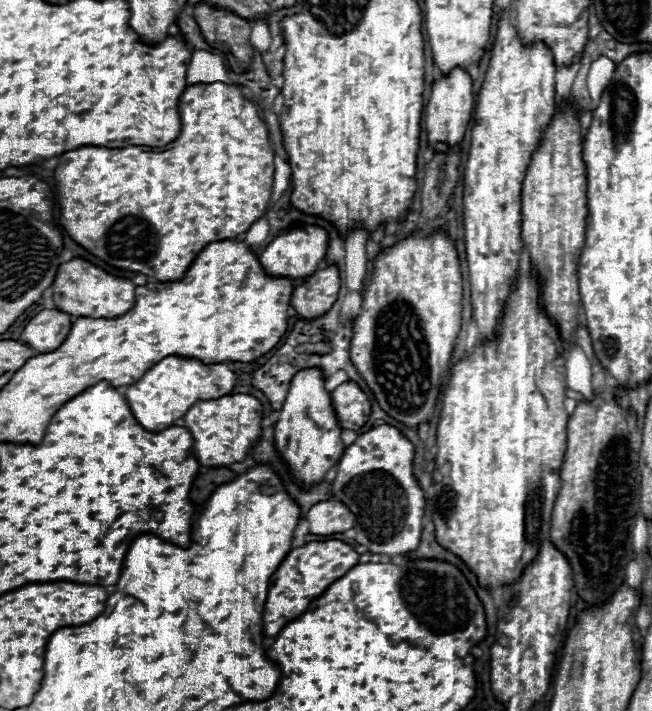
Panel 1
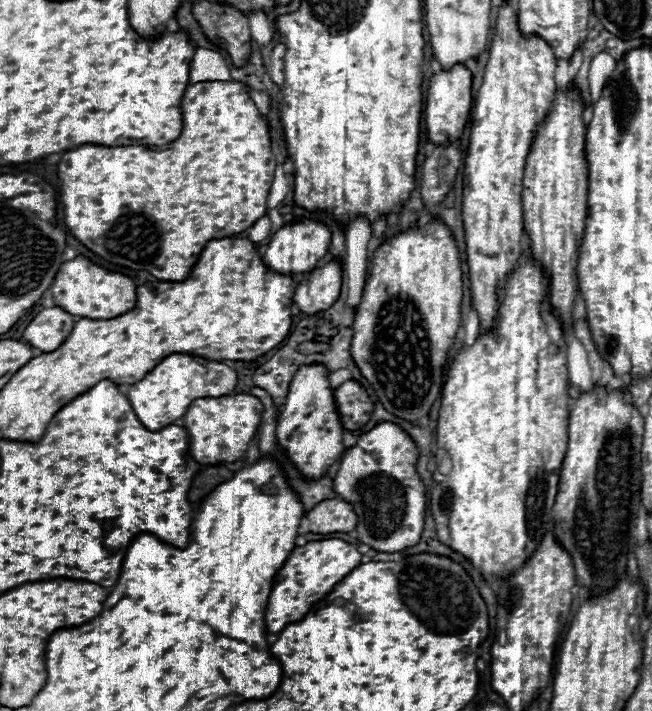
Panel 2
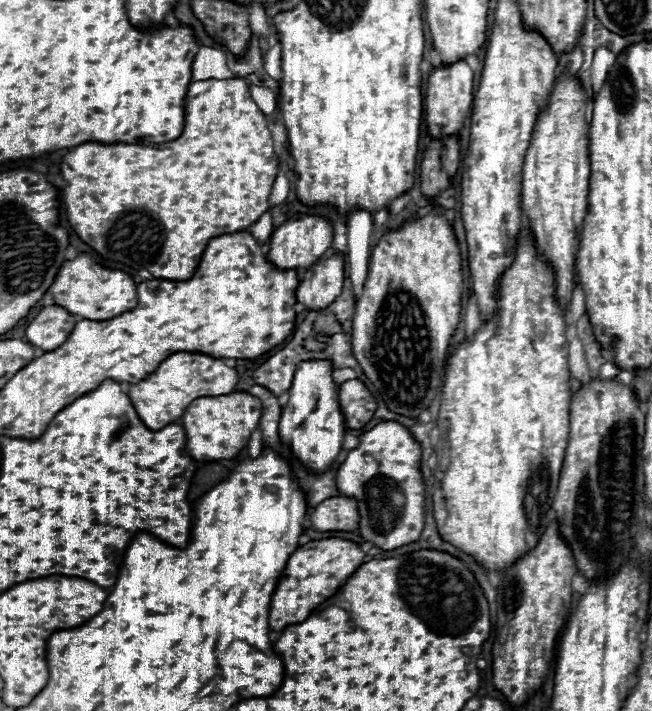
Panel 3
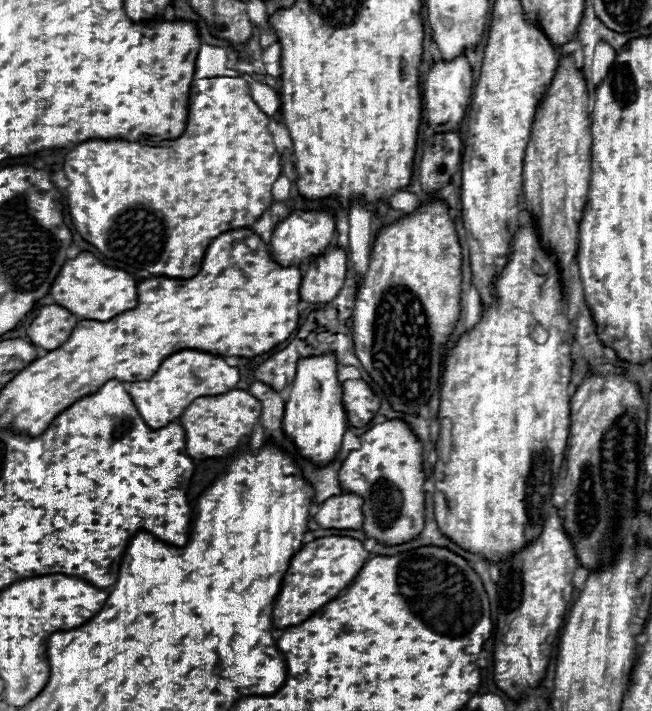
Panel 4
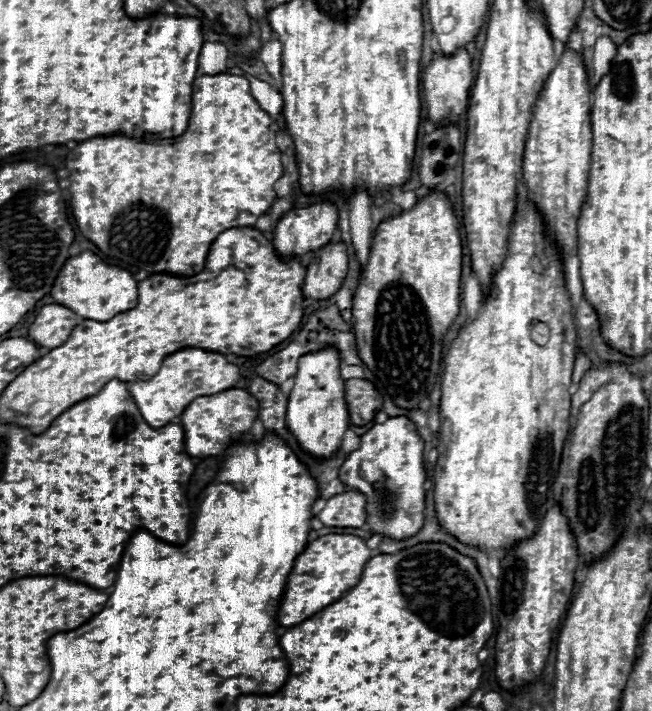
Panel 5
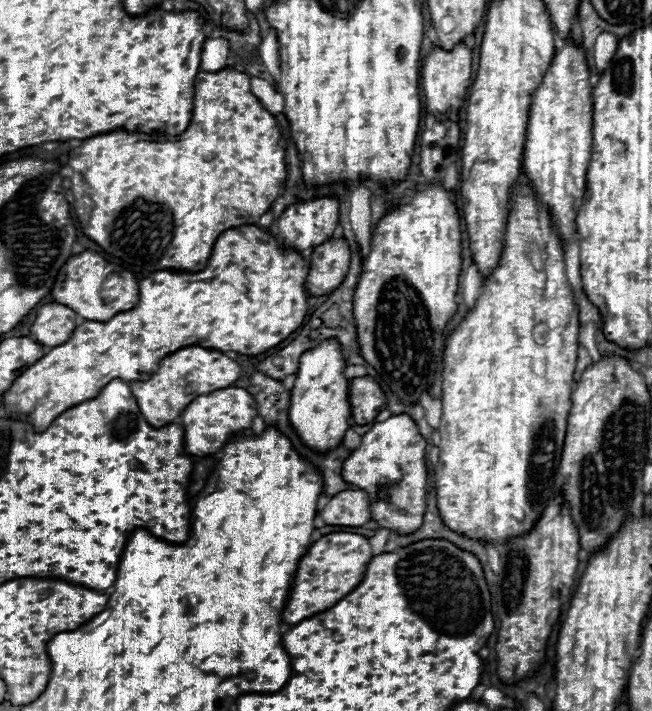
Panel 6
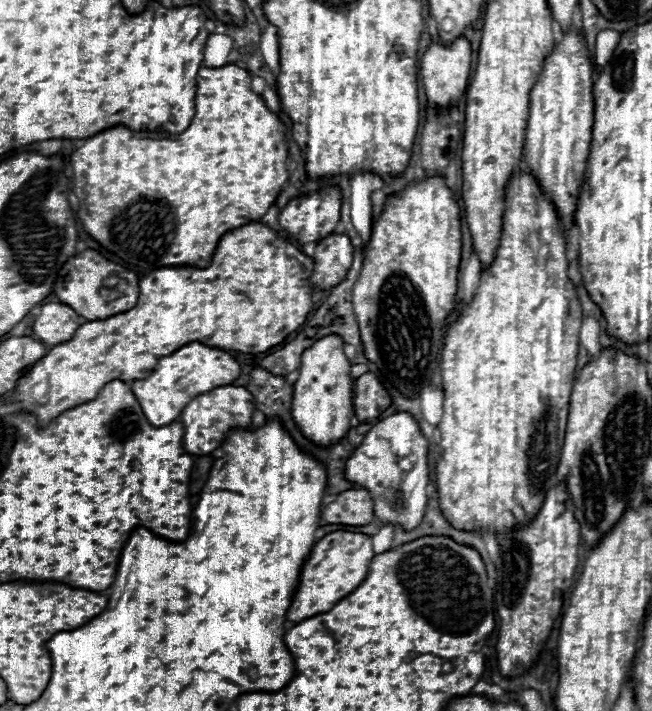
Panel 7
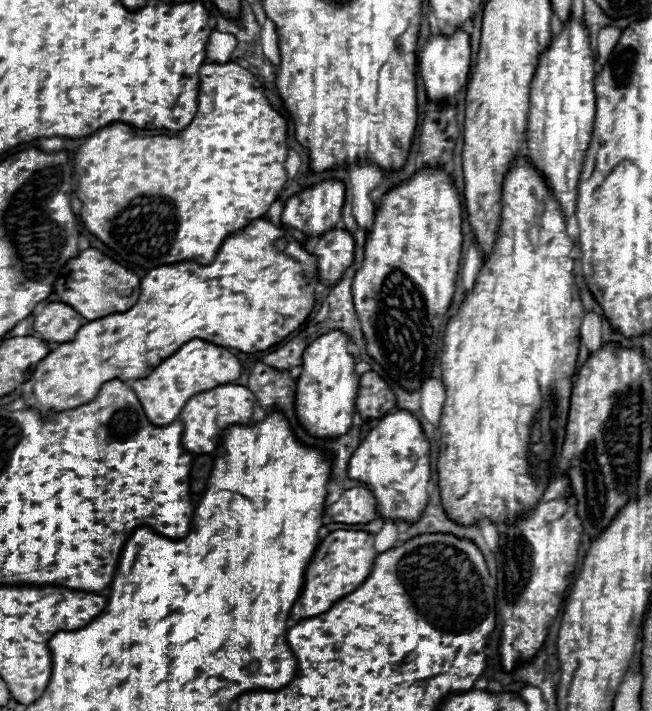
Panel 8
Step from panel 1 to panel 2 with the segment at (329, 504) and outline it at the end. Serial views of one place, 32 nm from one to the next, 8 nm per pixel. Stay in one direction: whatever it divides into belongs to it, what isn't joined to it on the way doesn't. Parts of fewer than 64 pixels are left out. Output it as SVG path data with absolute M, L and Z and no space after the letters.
M340 498L324 500L316 504L308 512L310 530L316 534L330 534L330 532L350 532L356 528L358 516L350 502L344 502Z

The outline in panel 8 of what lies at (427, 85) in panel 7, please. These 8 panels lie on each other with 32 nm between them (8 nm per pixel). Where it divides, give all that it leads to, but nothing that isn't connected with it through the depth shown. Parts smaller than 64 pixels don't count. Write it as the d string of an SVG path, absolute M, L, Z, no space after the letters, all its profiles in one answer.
M456 30L452 36L432 34L430 40L426 40L426 44L418 54L418 72L430 100L442 102L442 100L456 98L460 94L470 74L470 64L472 64L470 54L472 54L470 36L464 30Z

